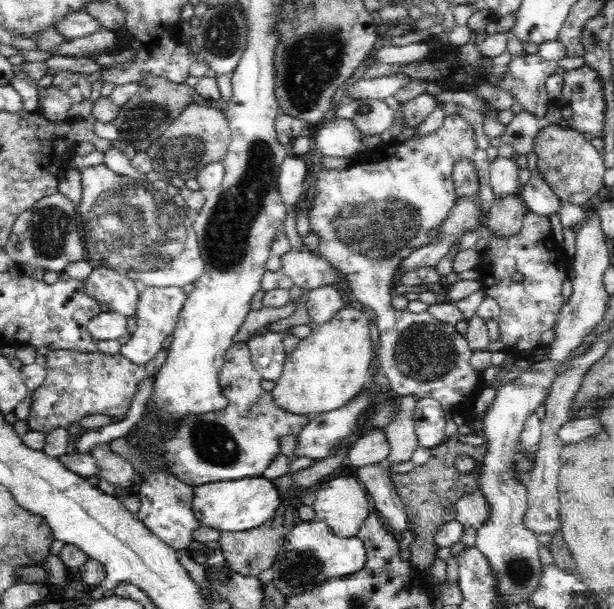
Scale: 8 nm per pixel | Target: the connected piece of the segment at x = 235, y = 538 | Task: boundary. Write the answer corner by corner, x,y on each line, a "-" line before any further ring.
282,499
282,501
280,501
278,511
274,513
274,517
272,517
270,521
266,521
266,523
260,525
260,527
256,527
249,531
232,531
231,533
220,535
219,541
216,545
221,547
225,561
232,571
246,577
257,578
259,573
266,571
267,568
274,565
274,561
276,561
276,557
278,557
278,552
283,546
282,537
285,533
283,517
288,506
289,501

